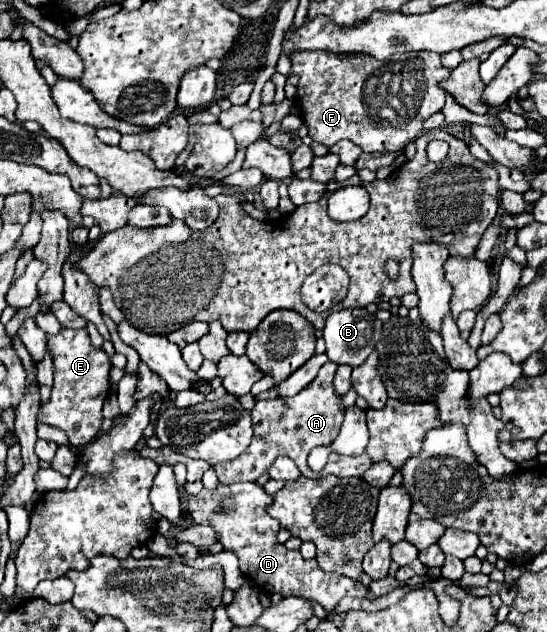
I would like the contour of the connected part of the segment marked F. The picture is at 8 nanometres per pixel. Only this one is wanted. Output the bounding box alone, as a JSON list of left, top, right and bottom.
[291,51,449,153]

